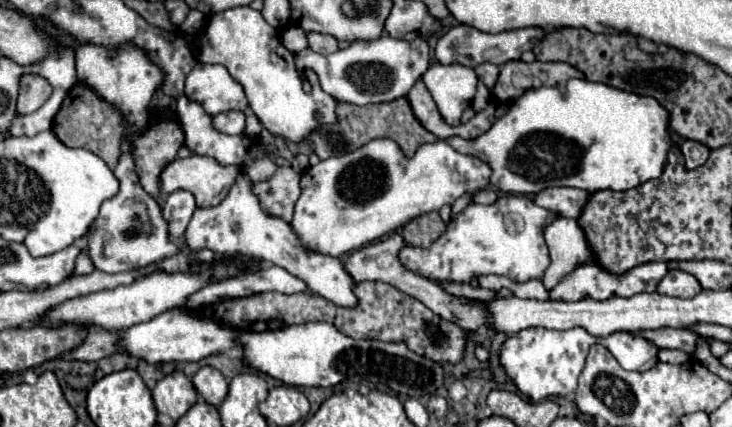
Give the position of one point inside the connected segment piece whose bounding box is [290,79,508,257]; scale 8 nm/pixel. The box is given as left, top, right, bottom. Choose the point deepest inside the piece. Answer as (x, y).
(347, 202)

